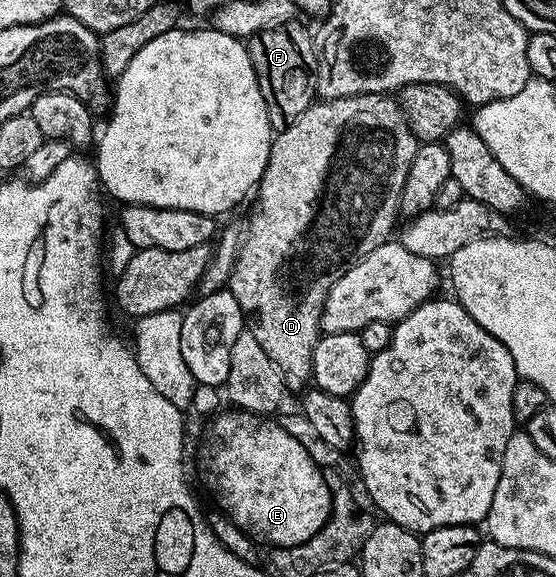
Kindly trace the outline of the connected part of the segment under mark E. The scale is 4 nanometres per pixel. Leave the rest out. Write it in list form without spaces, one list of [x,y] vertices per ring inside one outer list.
[[[226,410],[219,411],[213,417],[214,425],[210,428],[210,488],[219,496],[217,507],[225,513],[225,516],[230,519],[242,532],[246,532],[250,539],[257,542],[259,545],[268,544],[271,549],[282,547],[298,547],[302,543],[308,542],[313,535],[328,522],[330,509],[333,506],[332,493],[329,490],[327,482],[324,482],[322,477],[322,469],[316,462],[309,457],[308,450],[304,448],[292,437],[287,430],[281,428],[277,419],[271,418],[266,414],[255,414],[253,412],[244,412],[241,410]]]

